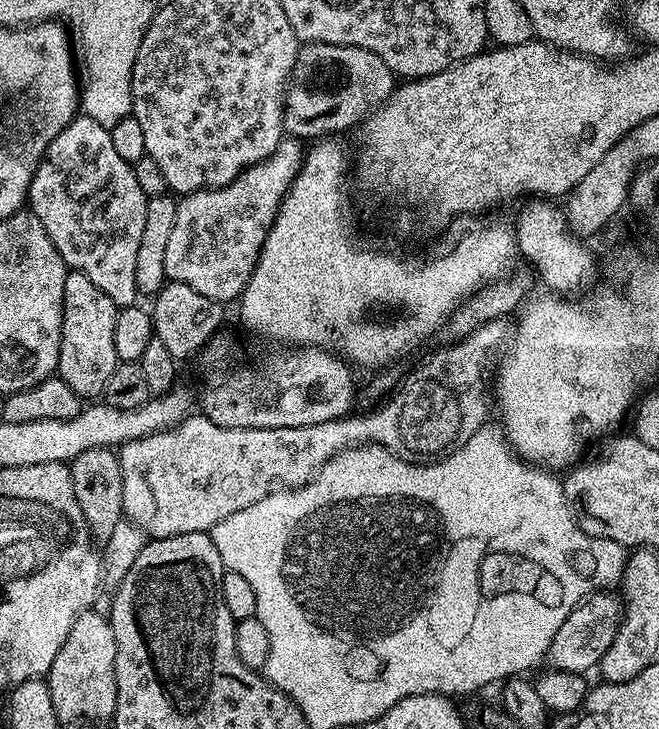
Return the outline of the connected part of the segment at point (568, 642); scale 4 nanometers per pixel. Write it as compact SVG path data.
M608 590L593 592L558 627L546 655L547 663L552 663L549 665L555 671L588 674L591 668L593 671L599 665L602 654L606 654L606 650L610 650L610 642L614 642L622 619L621 597L612 594Z

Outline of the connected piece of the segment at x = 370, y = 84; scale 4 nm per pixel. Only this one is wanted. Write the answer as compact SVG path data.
M304 44L296 55L296 69L284 93L284 130L289 137L301 142L315 142L321 138L332 138L336 132L359 125L368 119L376 109L388 101L390 94L398 87L397 77L370 50L338 46L337 44Z

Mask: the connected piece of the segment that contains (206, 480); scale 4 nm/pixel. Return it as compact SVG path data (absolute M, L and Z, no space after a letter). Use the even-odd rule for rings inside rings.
M504 318L491 320L464 339L449 343L449 348L440 349L425 364L418 365L405 380L403 377L398 390L381 403L385 404L365 416L349 414L340 420L322 422L318 426L238 430L218 426L202 414L193 414L170 430L119 445L125 517L145 537L153 540L178 534L211 533L218 522L230 518L230 514L238 514L238 510L246 510L246 506L254 506L254 502L262 502L262 498L271 492L301 488L303 484L310 483L319 476L322 466L326 466L328 460L333 460L339 452L345 452L348 448L377 444L389 448L398 458L409 460L411 464L439 461L453 448L469 440L489 419L488 404L490 408L494 400L494 369L514 332L513 325L511 328L508 323Z

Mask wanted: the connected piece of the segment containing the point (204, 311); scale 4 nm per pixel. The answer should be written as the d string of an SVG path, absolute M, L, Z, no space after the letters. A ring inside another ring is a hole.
M168 282L151 301L150 311L155 339L160 340L166 346L166 350L170 350L177 362L184 362L187 356L194 355L196 351L197 355L208 341L221 331L220 323L224 320L226 308L217 300L198 294L198 290L192 289L191 286L182 282Z

